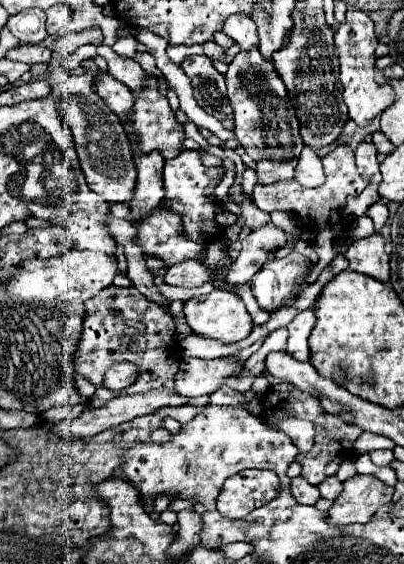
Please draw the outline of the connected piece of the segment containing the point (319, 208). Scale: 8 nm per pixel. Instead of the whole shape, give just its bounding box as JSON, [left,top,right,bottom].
[253,143,369,235]

